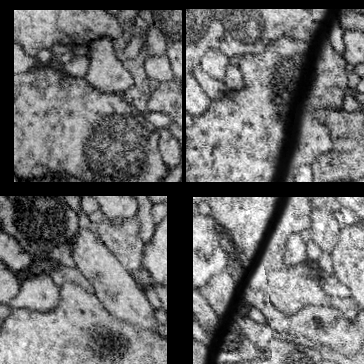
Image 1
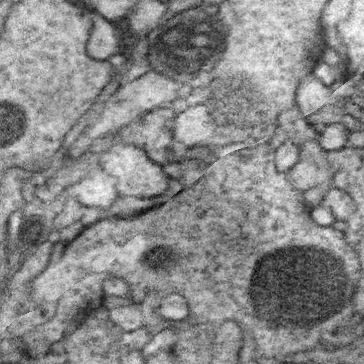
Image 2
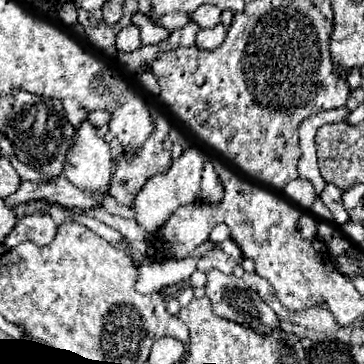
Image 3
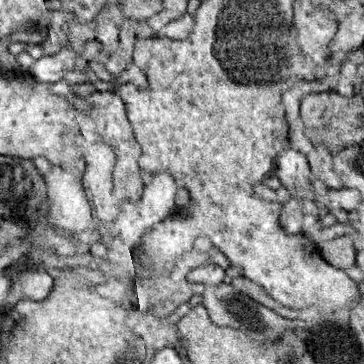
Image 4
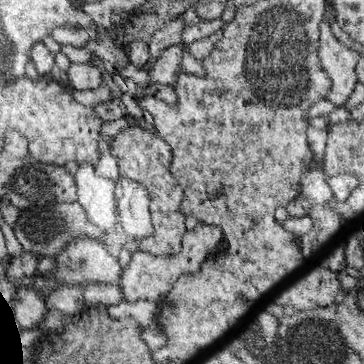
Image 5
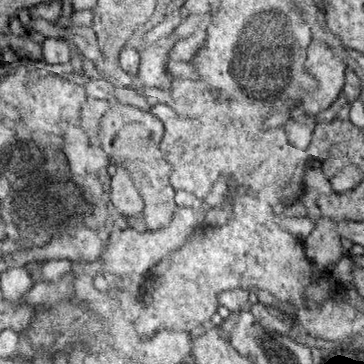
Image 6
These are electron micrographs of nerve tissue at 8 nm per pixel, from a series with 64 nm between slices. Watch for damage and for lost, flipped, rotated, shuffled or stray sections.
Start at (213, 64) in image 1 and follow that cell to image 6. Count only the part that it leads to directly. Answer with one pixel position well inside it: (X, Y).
(198, 3)

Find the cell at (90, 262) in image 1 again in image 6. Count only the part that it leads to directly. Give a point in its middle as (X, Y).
(82, 159)

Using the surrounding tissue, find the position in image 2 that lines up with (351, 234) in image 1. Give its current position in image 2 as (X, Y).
(125, 341)

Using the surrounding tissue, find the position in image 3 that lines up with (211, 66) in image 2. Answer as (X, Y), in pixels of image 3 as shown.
(68, 111)

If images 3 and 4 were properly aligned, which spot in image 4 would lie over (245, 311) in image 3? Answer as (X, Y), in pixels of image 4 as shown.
(241, 314)

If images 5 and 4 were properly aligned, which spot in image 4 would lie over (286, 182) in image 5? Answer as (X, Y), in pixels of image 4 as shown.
(259, 155)

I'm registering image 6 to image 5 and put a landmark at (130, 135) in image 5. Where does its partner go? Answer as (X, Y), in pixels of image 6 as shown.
(123, 114)

